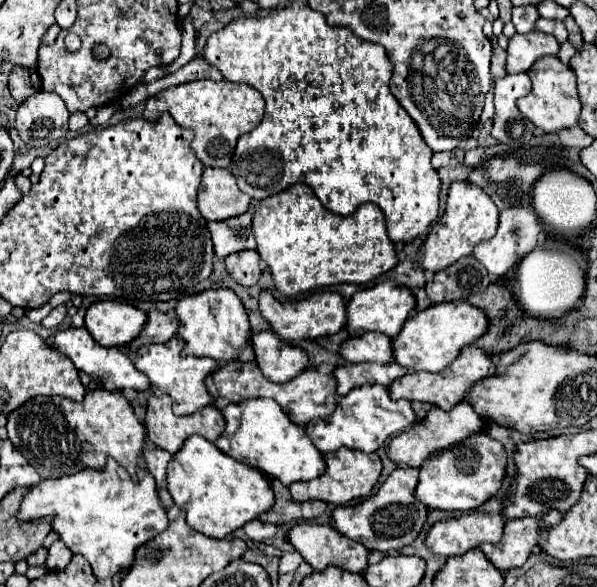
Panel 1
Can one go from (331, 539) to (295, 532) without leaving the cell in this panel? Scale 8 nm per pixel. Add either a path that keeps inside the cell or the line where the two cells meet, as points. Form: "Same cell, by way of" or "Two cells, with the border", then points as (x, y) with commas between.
Same cell, by way of (331, 534)

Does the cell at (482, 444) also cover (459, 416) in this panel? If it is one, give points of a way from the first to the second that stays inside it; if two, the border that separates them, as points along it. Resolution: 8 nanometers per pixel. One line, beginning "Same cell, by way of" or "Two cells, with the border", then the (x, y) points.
Two cells, with the border (419, 468), (426, 459), (429, 459), (432, 453), (445, 451), (450, 447), (455, 447), (460, 441), (472, 437), (472, 435), (485, 432)

